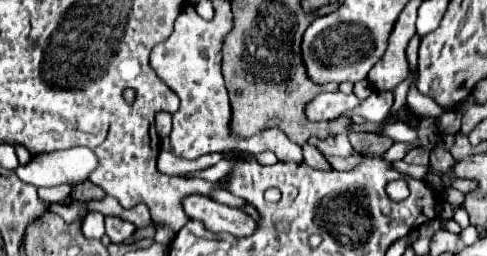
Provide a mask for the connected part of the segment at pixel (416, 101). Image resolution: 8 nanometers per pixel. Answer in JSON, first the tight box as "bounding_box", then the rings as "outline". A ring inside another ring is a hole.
{"bounding_box":[407,69,445,119],"outline":[[[416,69],[409,93],[407,94],[407,105],[411,108],[414,114],[419,117],[437,119],[445,110],[435,103],[430,97],[421,95],[417,92],[415,83],[417,82],[418,70]]]}

